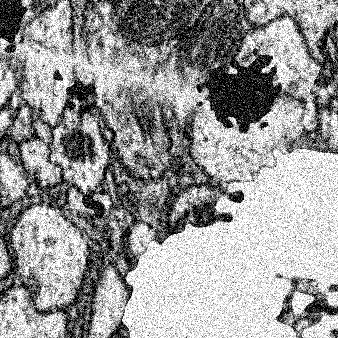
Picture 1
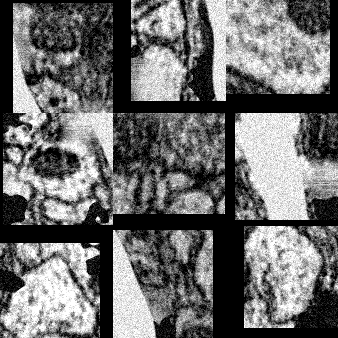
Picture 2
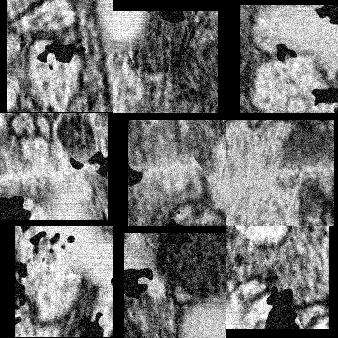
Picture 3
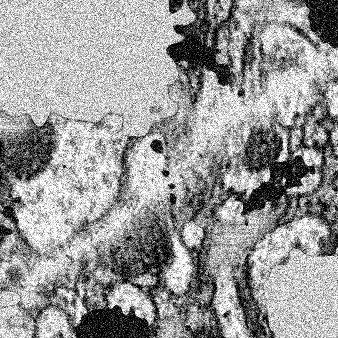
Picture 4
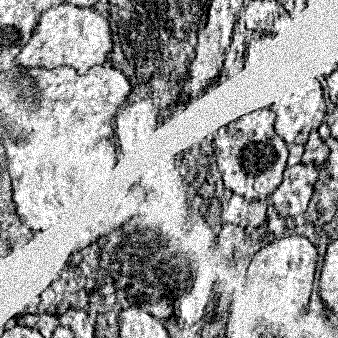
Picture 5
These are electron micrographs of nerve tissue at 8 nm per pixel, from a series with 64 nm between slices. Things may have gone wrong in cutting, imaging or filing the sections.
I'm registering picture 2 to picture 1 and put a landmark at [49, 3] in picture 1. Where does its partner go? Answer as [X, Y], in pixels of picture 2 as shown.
[157, 1]

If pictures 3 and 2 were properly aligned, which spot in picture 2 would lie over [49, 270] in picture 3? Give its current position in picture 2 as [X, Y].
[284, 276]

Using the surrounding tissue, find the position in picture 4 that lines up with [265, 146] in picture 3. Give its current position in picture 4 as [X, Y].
[75, 130]

